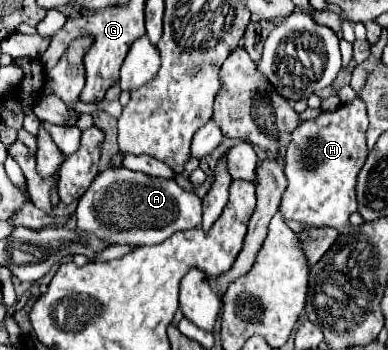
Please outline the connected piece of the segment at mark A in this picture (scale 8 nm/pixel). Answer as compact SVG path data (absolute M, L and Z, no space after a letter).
M111 167L93 179L89 189L79 199L75 217L77 217L79 231L95 233L99 239L111 245L117 245L117 243L133 245L133 247L157 245L177 231L193 229L201 225L201 199L193 191L179 187L173 179L151 179L149 175L143 175L139 171L131 171L125 167Z

